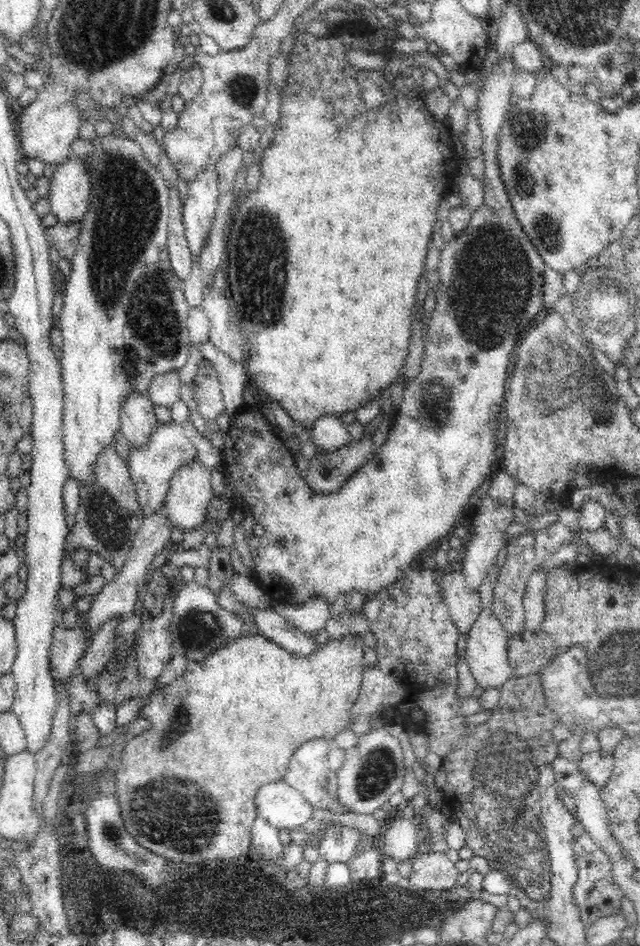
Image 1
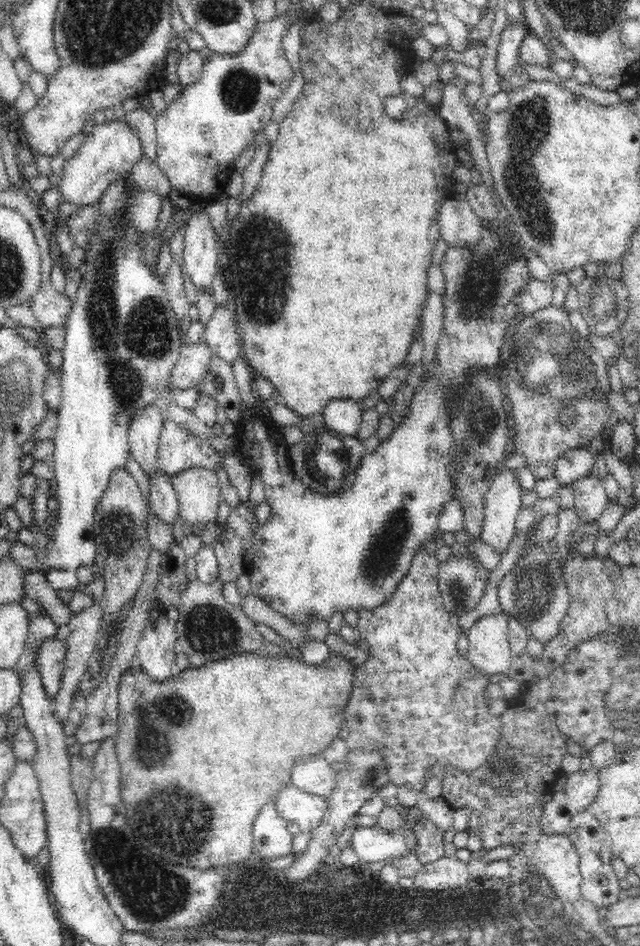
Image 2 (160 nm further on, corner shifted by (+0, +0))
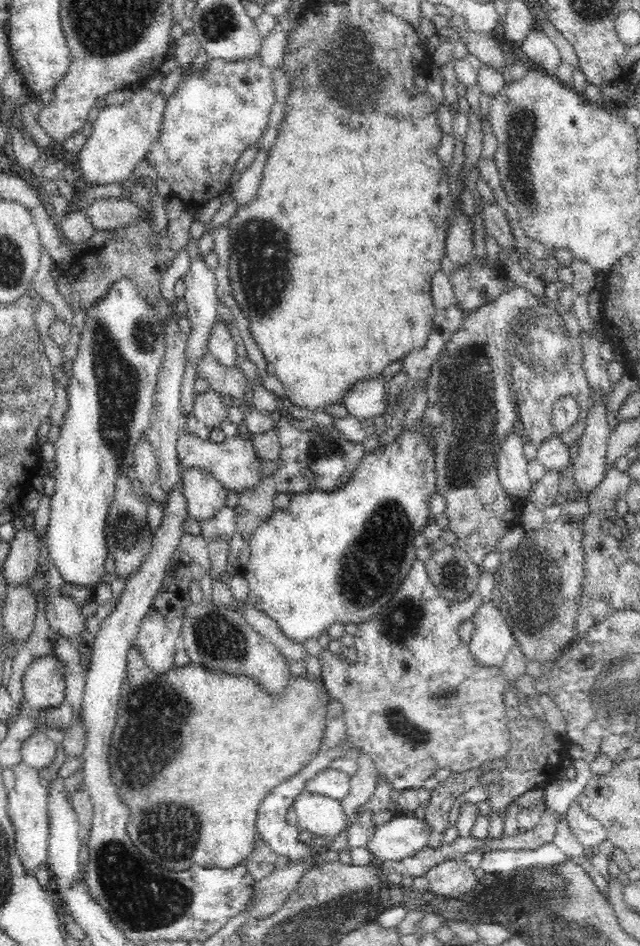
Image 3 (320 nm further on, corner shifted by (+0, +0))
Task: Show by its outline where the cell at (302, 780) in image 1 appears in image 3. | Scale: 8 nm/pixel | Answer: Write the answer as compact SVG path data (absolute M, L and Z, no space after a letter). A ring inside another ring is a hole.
M322 769L304 781L304 790L341 801L349 791L351 773Z

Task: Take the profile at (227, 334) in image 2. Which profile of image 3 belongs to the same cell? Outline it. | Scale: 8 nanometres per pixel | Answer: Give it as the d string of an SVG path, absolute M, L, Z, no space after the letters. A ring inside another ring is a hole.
M217 318L207 336L207 350L225 367L236 365L236 342L232 338L230 326Z

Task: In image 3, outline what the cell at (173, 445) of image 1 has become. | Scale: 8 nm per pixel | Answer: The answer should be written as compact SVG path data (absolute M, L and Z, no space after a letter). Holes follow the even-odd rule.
M188 431L177 432L176 450L178 464L182 470L188 468L200 468L212 473L227 491L235 490L238 493L244 490L254 490L258 482L262 482L263 474L261 466L266 460L261 460L253 447L253 440L244 436L231 436L221 443L213 443L209 440L193 435Z

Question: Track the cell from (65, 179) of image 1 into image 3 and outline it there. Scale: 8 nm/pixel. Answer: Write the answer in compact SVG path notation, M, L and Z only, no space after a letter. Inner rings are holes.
M139 86L133 88L132 96L124 104L106 105L100 110L93 124L92 134L87 137L86 144L82 146L82 150L77 152L78 158L76 158L76 162L78 164L76 169L77 174L79 174L79 184L82 184L82 188L123 183L130 178L130 174L134 172L136 164L146 159L150 147L160 134L165 102L166 98L163 97L161 91L155 93L147 87Z

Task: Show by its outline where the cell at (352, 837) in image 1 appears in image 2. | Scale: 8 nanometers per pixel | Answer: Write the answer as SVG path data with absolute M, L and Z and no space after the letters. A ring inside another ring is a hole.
M408 821L406 824L406 834L386 834L377 824L372 827L358 826L352 836L349 838L348 848L358 856L359 860L363 863L371 862L388 862L392 857L396 855L405 855L408 849L414 849L417 846L416 837L414 835L414 829L412 829L414 822Z

